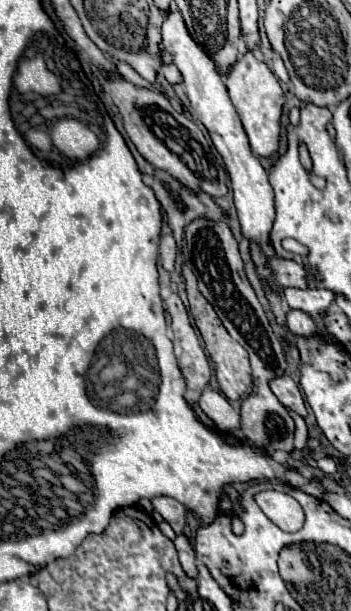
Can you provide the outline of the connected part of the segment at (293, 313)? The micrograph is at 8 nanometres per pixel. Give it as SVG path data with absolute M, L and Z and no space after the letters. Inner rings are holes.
M292 308L288 312L288 328L290 328L292 334L306 334L306 336L310 336L310 334L320 330L320 324L310 314Z

